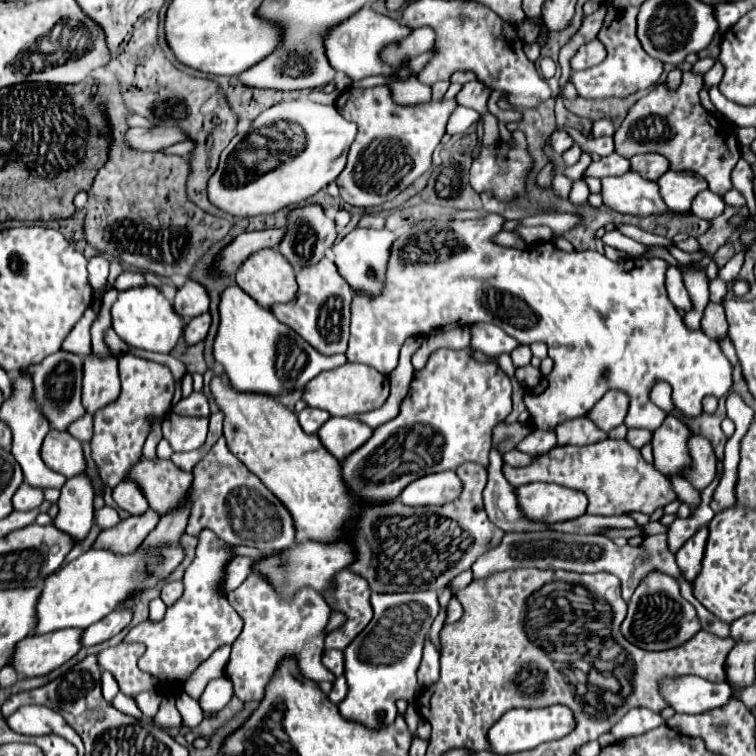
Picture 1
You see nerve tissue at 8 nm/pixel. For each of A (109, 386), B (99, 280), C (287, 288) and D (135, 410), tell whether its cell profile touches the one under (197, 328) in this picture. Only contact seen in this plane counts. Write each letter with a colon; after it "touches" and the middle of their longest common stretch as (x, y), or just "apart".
A: apart
B: apart
C: apart
D: apart

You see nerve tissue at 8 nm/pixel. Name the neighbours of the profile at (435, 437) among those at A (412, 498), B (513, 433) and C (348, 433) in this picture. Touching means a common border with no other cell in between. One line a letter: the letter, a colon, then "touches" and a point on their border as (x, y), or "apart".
A: touches (424, 476)
B: touches (493, 429)
C: touches (358, 447)

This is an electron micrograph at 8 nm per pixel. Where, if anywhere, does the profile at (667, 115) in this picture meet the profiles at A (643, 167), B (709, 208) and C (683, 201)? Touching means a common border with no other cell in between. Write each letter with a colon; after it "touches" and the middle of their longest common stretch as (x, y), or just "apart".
A: touches (655, 153)
B: touches (715, 192)
C: touches (692, 173)

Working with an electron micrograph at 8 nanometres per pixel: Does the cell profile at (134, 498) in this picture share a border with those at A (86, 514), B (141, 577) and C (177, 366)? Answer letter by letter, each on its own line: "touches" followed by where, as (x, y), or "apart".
A: apart
B: apart
C: apart

